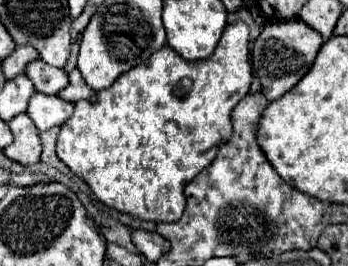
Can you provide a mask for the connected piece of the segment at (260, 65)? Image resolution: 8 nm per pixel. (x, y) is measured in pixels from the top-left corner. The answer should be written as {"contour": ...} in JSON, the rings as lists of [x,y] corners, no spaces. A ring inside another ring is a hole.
{"contour":[[[290,19],[282,23],[268,23],[264,25],[258,39],[252,43],[252,67],[256,77],[262,83],[262,93],[268,101],[282,97],[290,91],[312,67],[318,49],[322,47],[324,39],[314,29],[310,29],[302,19]]]}

